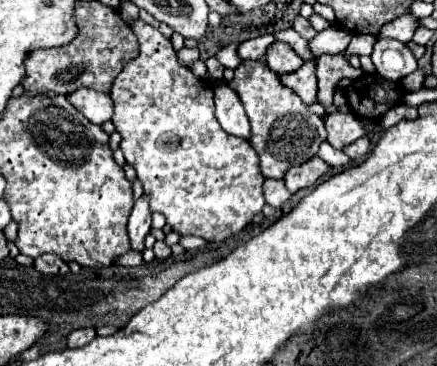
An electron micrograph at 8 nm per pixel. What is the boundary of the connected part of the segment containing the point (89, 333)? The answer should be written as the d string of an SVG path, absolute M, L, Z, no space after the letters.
M80 328L80 330L74 330L70 336L68 336L68 348L82 348L86 344L90 344L96 336L96 330L94 328Z

